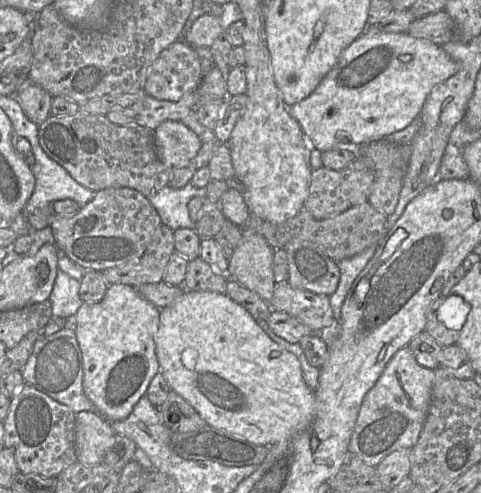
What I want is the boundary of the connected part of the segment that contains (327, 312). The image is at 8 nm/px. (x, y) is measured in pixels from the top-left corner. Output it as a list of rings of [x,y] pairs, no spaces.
[[[287,281],[276,283],[268,304],[272,311],[288,313],[313,333],[319,333],[335,320],[328,295],[293,288]]]

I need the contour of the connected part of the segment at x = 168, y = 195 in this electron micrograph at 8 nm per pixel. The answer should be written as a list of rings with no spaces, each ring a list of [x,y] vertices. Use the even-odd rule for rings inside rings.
[[[191,182],[182,188],[167,185],[147,198],[156,208],[162,224],[175,231],[179,228],[195,230],[195,222],[190,218],[188,202],[193,197],[206,197],[206,187],[197,188]]]

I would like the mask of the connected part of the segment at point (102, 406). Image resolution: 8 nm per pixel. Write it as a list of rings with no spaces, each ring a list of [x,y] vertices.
[[[120,283],[109,285],[104,297],[99,302],[83,302],[83,304],[74,316],[74,330],[82,355],[83,390],[87,398],[98,409],[99,414],[105,419],[107,419],[109,422],[119,421],[127,418],[133,411],[133,408],[135,404],[139,401],[139,399],[147,394],[149,383],[151,382],[152,378],[159,372],[159,363],[156,355],[156,346],[154,342],[154,335],[158,330],[159,317],[160,309],[158,307],[156,307],[153,303],[145,299],[135,287]]]

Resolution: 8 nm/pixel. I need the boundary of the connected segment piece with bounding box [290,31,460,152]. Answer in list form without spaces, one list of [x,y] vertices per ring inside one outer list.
[[[366,33],[352,42],[340,55],[337,64],[325,75],[316,89],[290,107],[309,145],[321,152],[345,148],[356,151],[368,143],[384,139],[406,128],[420,115],[422,107],[439,84],[459,70],[459,65],[442,48],[429,40],[403,33]]]

